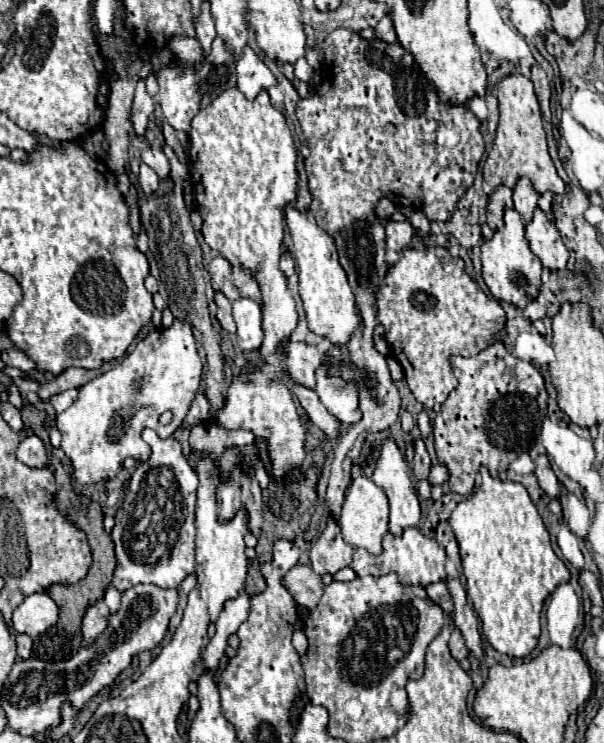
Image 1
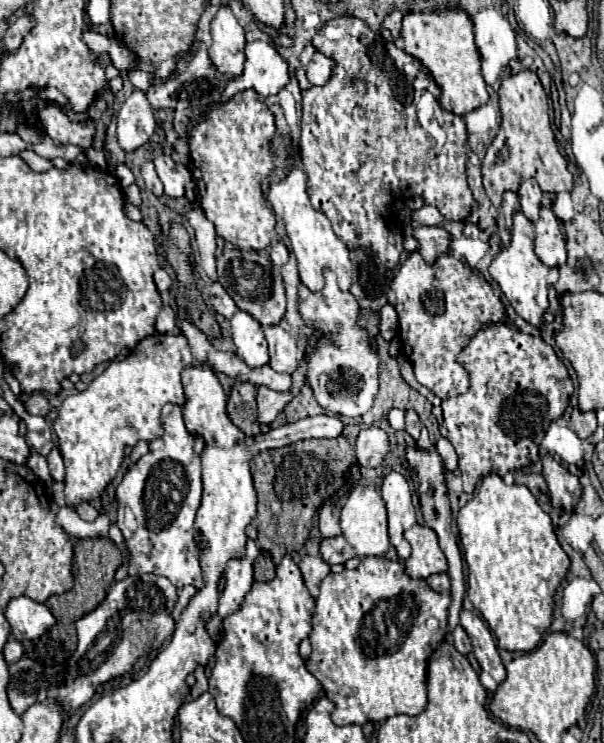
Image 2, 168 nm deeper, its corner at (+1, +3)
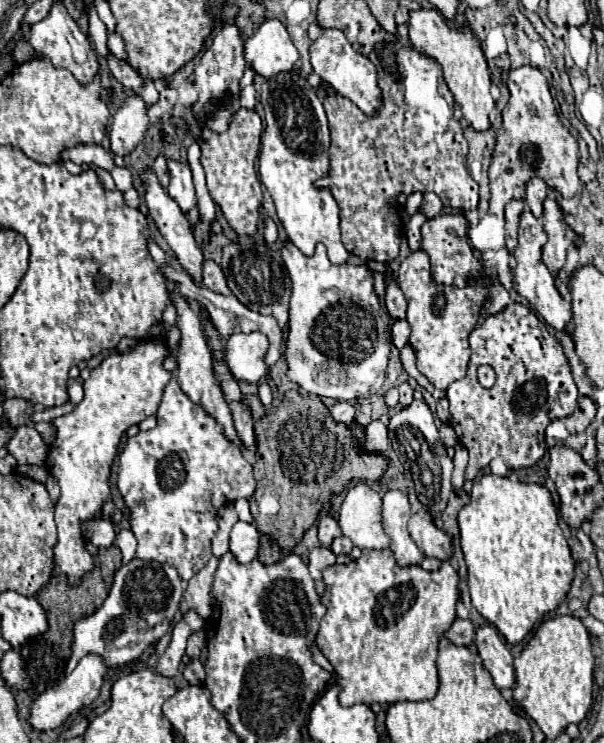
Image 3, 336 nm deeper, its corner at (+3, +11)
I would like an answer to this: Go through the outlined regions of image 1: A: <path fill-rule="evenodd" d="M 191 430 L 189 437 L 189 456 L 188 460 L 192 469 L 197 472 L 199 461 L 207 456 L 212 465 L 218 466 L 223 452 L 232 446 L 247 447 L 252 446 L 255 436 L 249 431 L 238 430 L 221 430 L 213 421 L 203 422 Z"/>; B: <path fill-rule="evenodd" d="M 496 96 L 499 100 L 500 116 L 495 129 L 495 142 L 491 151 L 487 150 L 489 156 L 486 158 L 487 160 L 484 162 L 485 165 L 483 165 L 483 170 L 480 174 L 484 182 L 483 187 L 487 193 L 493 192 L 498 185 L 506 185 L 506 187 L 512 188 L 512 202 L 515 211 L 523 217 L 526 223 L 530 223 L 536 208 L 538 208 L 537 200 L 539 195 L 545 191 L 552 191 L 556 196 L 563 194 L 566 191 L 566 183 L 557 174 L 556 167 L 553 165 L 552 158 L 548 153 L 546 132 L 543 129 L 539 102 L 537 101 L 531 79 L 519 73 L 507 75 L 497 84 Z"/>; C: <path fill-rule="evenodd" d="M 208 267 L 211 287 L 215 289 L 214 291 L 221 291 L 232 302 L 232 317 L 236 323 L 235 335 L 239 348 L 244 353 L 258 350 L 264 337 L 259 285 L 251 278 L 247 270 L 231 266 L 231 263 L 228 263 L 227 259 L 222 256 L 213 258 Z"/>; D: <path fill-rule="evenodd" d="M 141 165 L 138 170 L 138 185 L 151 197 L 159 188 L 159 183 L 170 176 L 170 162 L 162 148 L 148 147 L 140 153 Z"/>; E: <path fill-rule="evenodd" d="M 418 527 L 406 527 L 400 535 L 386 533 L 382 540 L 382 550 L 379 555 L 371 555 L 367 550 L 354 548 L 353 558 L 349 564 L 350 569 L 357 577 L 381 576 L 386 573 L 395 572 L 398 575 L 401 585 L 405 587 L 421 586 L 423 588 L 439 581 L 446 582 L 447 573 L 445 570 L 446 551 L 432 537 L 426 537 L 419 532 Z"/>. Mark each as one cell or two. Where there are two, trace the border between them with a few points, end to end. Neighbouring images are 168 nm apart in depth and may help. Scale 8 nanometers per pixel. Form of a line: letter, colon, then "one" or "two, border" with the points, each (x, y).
A: one
B: two, border (514, 188), (516, 181), (525, 175), (539, 194)
C: two, border (232, 302), (239, 296), (244, 295), (260, 302)
D: two, border (142, 162), (152, 170), (161, 180)
E: one

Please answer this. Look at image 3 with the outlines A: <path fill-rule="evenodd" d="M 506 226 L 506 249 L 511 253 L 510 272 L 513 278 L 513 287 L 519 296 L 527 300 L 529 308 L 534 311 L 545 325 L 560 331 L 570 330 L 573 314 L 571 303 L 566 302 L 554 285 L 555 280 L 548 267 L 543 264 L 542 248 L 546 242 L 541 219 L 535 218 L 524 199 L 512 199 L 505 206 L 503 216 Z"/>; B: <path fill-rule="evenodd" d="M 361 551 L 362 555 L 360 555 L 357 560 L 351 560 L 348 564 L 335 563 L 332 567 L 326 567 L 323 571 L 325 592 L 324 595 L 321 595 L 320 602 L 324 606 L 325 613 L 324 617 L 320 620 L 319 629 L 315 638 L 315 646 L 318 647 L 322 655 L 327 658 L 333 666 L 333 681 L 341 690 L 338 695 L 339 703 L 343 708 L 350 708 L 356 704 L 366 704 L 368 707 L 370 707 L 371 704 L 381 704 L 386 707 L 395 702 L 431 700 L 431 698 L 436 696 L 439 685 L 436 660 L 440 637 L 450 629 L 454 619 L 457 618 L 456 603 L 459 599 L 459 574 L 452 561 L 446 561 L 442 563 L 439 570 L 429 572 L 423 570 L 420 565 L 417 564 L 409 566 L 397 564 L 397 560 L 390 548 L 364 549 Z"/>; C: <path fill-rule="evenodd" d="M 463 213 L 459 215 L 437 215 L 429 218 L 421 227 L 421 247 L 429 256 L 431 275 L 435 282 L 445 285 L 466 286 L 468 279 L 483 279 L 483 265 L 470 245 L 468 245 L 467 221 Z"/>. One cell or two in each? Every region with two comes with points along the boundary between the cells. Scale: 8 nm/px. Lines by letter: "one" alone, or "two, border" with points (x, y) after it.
A: two, border (525, 205), (518, 217), (517, 243), (511, 253)
B: one
C: one

